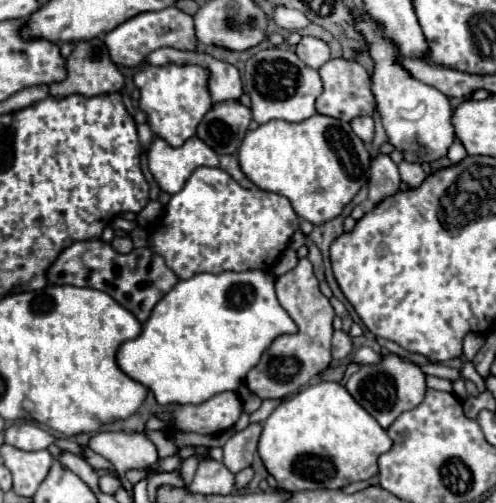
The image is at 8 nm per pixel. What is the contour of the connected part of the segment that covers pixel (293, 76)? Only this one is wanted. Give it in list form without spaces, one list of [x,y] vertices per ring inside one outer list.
[[[267,48],[247,60],[245,92],[251,96],[253,120],[257,124],[267,124],[271,120],[303,122],[317,112],[315,100],[323,92],[323,82],[319,72],[303,64],[293,50]]]

